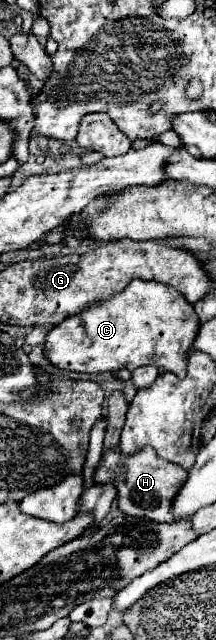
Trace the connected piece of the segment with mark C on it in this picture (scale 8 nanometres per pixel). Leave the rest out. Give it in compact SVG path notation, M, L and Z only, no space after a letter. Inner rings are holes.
M131 281L121 293L111 295L107 299L95 301L81 309L83 313L75 313L65 317L59 325L55 325L45 337L45 357L51 365L77 371L77 373L115 373L119 369L137 369L143 365L155 365L159 369L171 371L177 377L185 377L187 371L187 353L191 341L195 341L195 333L199 329L199 317L191 309L191 303L183 301L183 295L171 289L169 285L155 281Z

